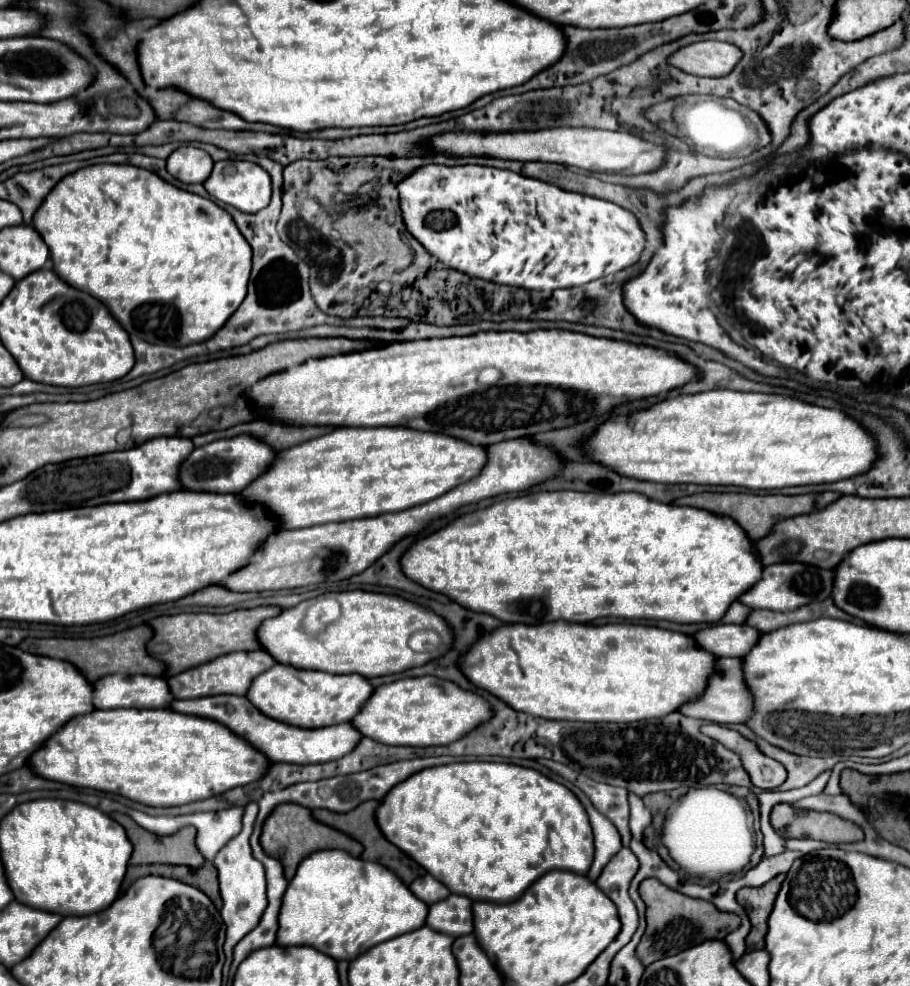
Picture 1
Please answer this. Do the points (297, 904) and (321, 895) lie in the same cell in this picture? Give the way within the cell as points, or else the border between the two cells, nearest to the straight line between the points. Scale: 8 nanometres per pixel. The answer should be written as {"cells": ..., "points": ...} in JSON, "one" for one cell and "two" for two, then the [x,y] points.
{"cells":"one","points":[[299,911]]}

